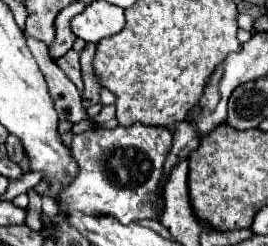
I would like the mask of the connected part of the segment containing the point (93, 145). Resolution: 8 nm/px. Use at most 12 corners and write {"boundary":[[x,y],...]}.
{"boundary":[[156,126],[72,138],[78,174],[60,214],[158,218],[172,134]]}

